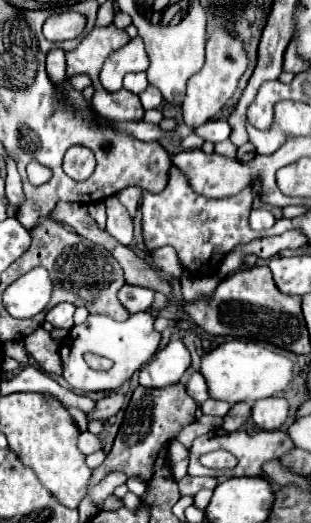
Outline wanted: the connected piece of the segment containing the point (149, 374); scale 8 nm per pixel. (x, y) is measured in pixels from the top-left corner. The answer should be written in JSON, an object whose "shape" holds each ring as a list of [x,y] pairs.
{"shape":[[[173,338],[163,350],[155,354],[153,362],[147,362],[141,368],[139,382],[145,388],[165,388],[177,384],[189,366],[191,366],[189,350],[181,340]]]}

